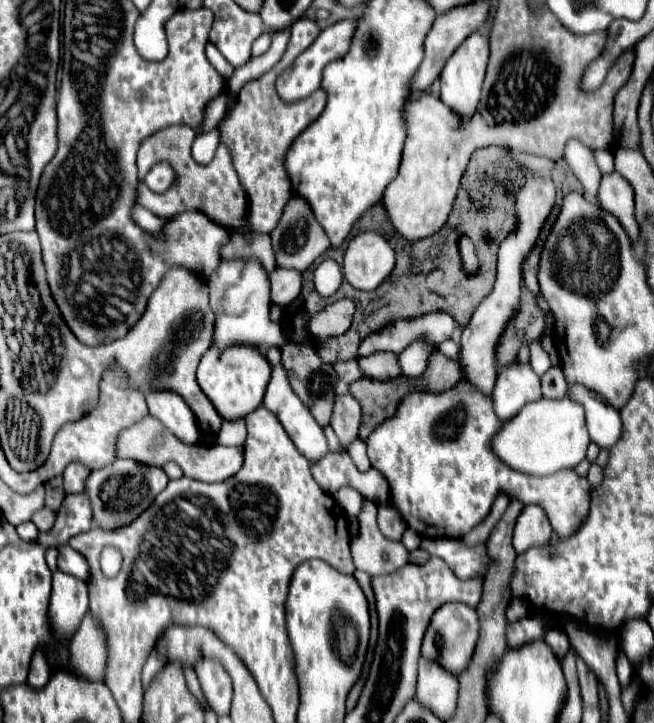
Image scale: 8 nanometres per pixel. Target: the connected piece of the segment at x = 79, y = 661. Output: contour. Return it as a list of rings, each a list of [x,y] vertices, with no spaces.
[[[90,612],[84,616],[80,628],[70,638],[72,664],[94,682],[104,682],[108,664],[108,644],[102,630],[102,622]]]

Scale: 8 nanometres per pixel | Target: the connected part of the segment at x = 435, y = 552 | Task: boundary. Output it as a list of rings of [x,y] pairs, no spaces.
[[[422,538],[422,548],[428,550],[432,556],[440,556],[446,560],[450,570],[460,578],[460,580],[470,580],[470,578],[486,578],[486,572],[492,564],[492,558],[486,552],[486,546],[474,546],[466,548],[462,540],[454,538]]]

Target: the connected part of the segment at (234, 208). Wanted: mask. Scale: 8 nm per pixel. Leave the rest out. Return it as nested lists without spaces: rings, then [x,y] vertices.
[[[168,126],[160,132],[152,134],[140,144],[138,150],[138,170],[140,176],[148,172],[156,162],[170,162],[176,170],[174,184],[163,194],[153,193],[148,186],[140,181],[137,190],[137,203],[152,211],[157,216],[170,218],[182,212],[202,210],[212,222],[220,224],[228,232],[252,232],[248,226],[248,200],[246,192],[238,180],[234,166],[200,166],[190,156],[190,146],[196,138],[196,132],[190,126]]]

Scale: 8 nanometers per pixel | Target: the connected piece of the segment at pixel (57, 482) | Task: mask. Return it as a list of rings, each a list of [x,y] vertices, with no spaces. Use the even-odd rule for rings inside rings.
[[[62,474],[56,476],[56,478],[52,478],[52,480],[48,480],[44,484],[44,488],[46,488],[46,506],[56,512],[60,508],[62,500],[64,500],[64,496],[66,496],[64,486],[62,486]]]

